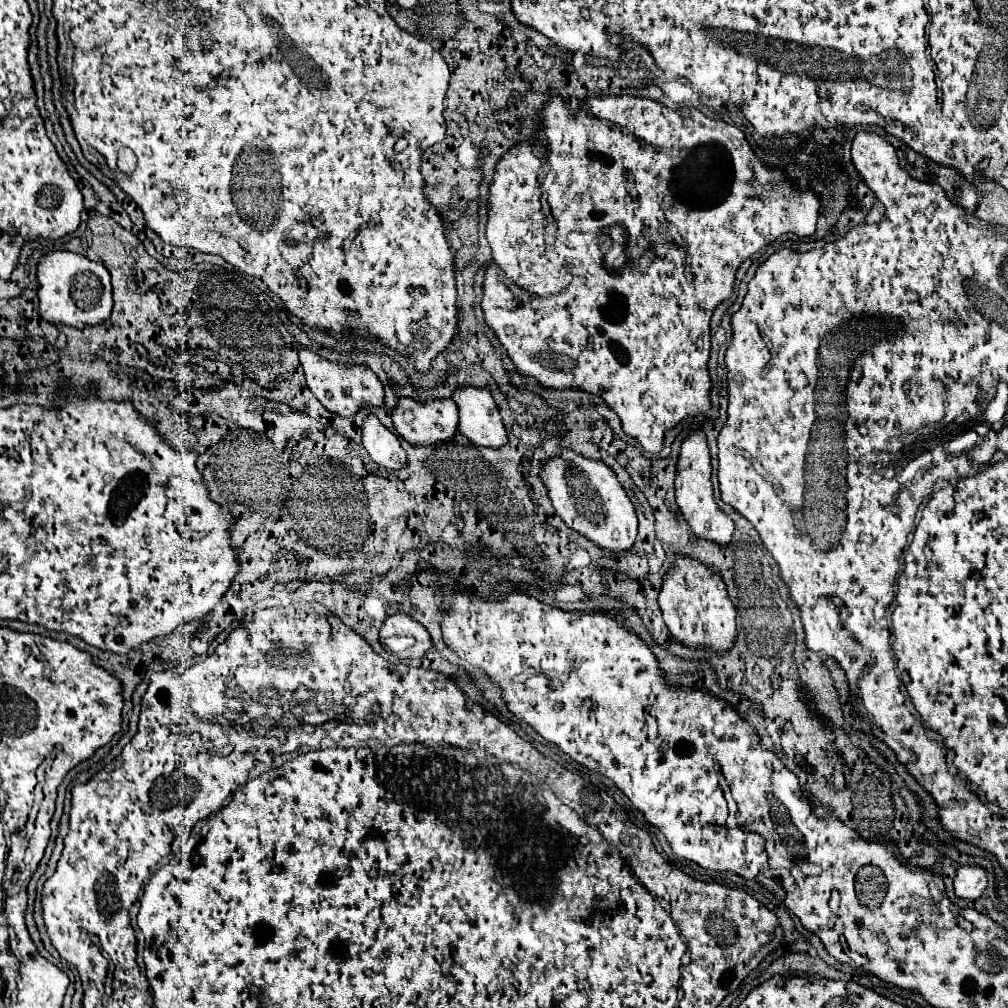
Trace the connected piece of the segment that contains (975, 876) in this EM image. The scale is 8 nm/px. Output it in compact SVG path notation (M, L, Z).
M960 865L954 877L954 893L960 899L976 901L986 889L986 871L976 865Z

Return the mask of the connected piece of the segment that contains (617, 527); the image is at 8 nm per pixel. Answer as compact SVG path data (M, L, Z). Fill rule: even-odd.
M564 449L560 457L554 457L542 465L542 481L548 487L556 513L570 529L612 553L624 553L634 547L638 535L634 505L618 483L614 471L602 461L590 461L570 449Z

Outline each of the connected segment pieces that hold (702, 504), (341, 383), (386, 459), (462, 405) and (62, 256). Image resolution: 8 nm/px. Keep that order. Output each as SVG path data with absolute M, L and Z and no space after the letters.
M692 431L688 435L688 439L682 443L682 451L678 457L678 475L676 475L676 503L686 519L686 523L690 525L692 533L698 539L706 539L706 541L714 541L720 547L726 547L732 541L732 533L734 533L734 523L732 519L718 509L716 501L714 501L714 493L712 493L712 467L710 467L710 451L706 445L706 437L702 431Z
M300 349L300 363L306 375L308 389L316 395L316 399L334 415L354 417L362 407L382 407L384 405L384 389L380 379L364 365L344 367L338 363L330 363L308 349Z
M374 415L366 417L364 421L362 445L368 455L386 469L404 469L404 465L408 465L406 451L402 449L398 437L388 431Z
M464 387L458 389L452 399L460 409L458 431L474 445L500 449L508 443L504 423L488 389Z
M54 251L44 255L38 263L38 283L40 317L52 325L84 329L104 323L112 313L112 285L108 269L78 253Z

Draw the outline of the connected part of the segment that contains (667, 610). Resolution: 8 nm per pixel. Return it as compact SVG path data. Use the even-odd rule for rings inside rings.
M676 557L674 567L664 577L658 603L670 635L684 647L706 649L718 655L726 655L734 647L736 609L726 595L724 581L700 561L694 561L690 557Z

